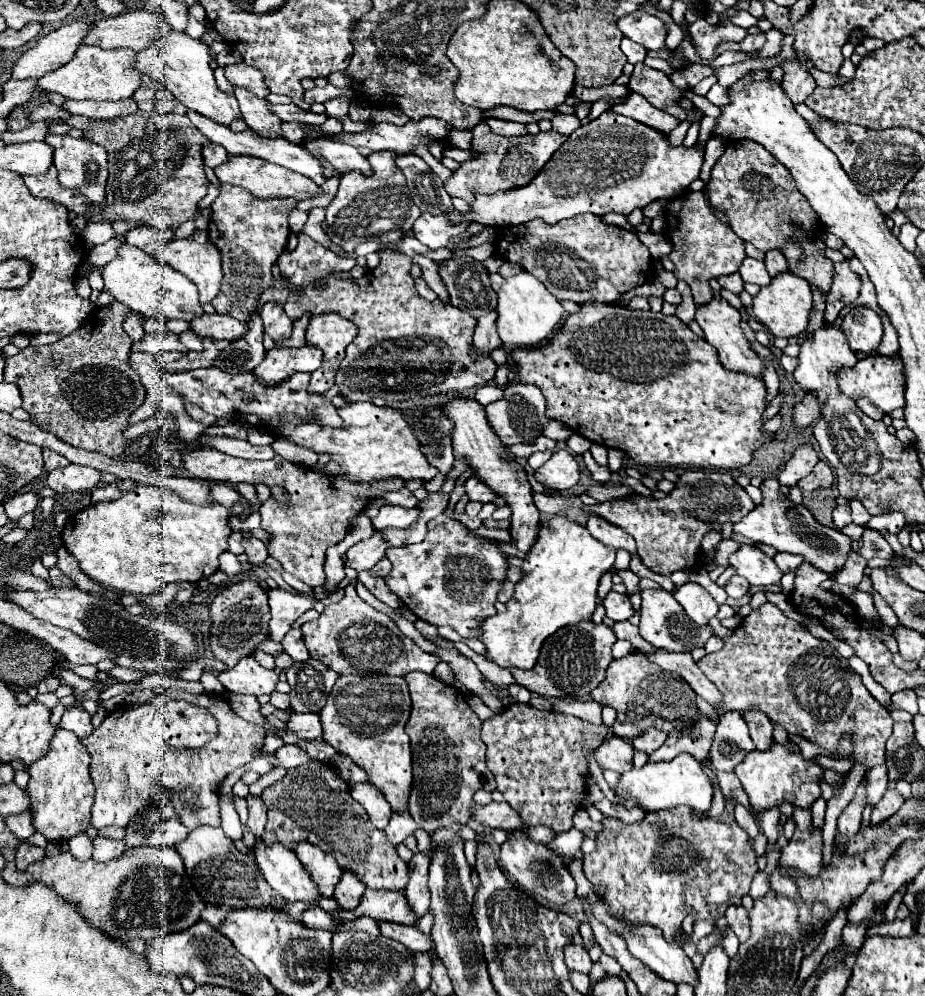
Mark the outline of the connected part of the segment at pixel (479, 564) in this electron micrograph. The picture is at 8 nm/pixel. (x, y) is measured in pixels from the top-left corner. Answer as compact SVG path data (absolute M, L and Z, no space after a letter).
M443 514L429 520L423 542L389 548L387 558L393 564L391 576L385 578L387 586L397 594L403 606L429 624L447 624L465 638L477 638L481 620L497 612L497 592L509 568L507 554L497 544L471 536L455 518Z

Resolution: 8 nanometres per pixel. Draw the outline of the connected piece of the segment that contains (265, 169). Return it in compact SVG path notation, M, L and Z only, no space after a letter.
M229 154L229 160L215 168L215 174L219 182L227 182L233 186L241 186L249 190L255 198L295 198L295 200L307 200L317 194L321 194L321 188L307 176L297 174L293 170L287 170L283 166L271 164L267 160L255 158L255 156L233 156Z

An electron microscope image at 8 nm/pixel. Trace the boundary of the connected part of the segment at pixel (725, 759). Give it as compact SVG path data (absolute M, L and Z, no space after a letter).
M725 712L719 718L717 732L707 760L719 772L733 772L733 768L751 752L755 744L749 736L745 720L737 712Z

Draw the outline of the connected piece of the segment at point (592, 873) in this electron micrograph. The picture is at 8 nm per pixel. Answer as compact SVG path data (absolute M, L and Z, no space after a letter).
M727 798L725 800L725 810L721 814L721 818L711 818L711 816L695 816L695 810L693 808L687 808L687 806L677 806L677 808L671 808L671 810L659 810L659 812L649 812L643 822L637 822L637 824L629 824L629 826L623 826L619 820L615 818L603 818L601 824L603 824L603 830L597 832L597 848L591 852L591 854L585 854L583 856L583 872L587 876L587 880L591 884L603 884L607 888L605 892L605 898L607 904L611 904L611 912L615 912L615 916L623 916L623 920L631 920L631 922L639 922L639 924L655 924L657 928L663 930L663 934L667 936L667 940L671 942L677 942L677 934L681 930L681 922L685 916L692 916L697 919L713 919L721 918L725 914L725 910L735 904L739 906L741 904L741 898L749 892L749 884L757 872L757 856L755 852L749 848L747 844L747 832L735 822L735 800L733 798Z

